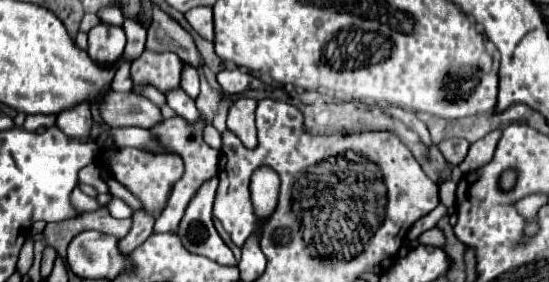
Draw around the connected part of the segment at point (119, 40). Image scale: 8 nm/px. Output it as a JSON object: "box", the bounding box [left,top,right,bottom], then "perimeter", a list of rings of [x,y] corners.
{"box":[88,24,126,66],"perimeter":[[[98,24],[88,32],[88,56],[106,66],[114,66],[126,46],[124,30],[110,24]]]}

